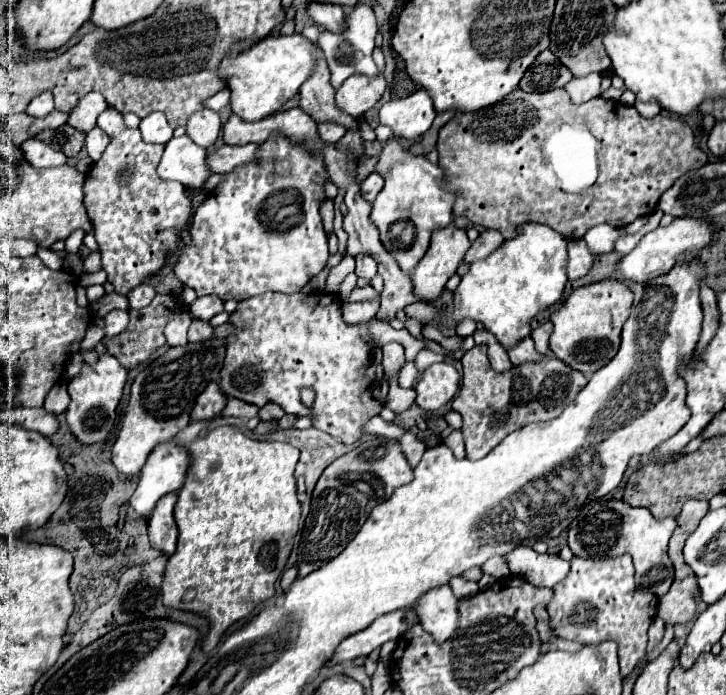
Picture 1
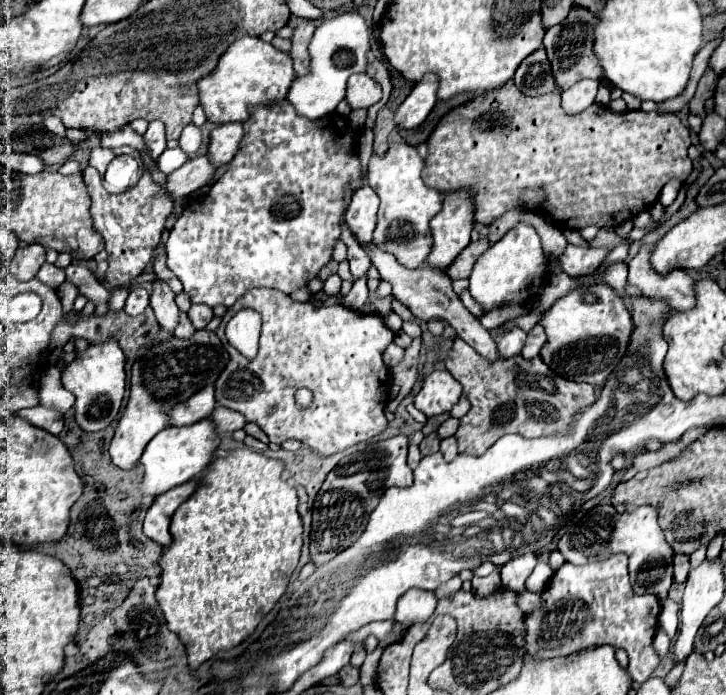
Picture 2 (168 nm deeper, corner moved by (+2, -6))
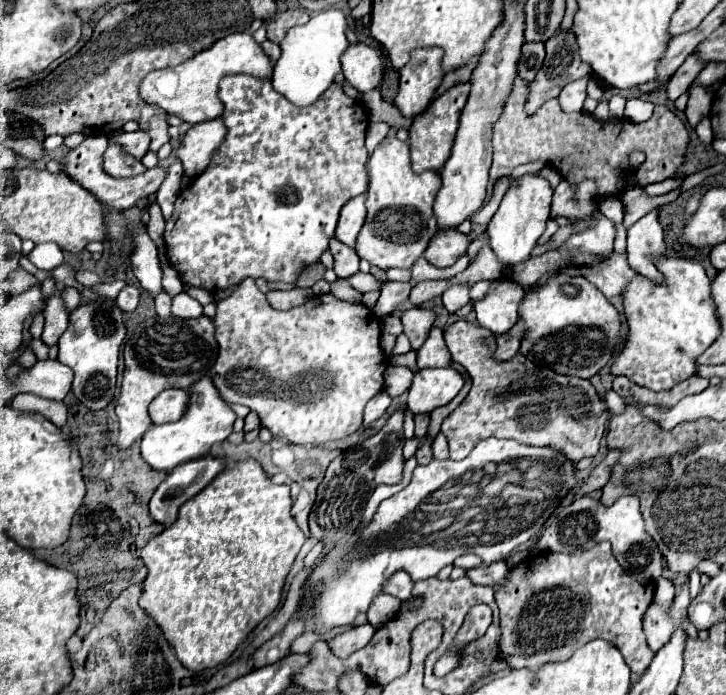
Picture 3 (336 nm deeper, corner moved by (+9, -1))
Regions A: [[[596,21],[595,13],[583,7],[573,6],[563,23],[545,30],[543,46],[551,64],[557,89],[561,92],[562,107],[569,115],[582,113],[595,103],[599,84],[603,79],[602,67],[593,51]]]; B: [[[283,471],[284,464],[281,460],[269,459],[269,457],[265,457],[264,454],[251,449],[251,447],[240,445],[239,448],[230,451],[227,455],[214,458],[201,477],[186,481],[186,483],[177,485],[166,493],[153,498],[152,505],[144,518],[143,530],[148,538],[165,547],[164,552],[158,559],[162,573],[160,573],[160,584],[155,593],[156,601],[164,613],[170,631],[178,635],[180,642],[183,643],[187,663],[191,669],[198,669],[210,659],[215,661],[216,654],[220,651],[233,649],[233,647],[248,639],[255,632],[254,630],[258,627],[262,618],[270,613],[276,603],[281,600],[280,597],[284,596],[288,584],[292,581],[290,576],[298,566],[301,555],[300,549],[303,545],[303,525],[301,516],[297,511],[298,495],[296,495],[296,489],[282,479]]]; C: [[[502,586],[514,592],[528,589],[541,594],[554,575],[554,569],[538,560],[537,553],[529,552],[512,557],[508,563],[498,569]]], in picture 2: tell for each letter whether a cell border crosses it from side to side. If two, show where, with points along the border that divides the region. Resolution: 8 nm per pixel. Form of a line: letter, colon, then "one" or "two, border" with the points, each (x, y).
A: two, border (600, 81), (588, 77), (581, 78), (571, 86), (560, 91)
B: two, border (199, 478), (195, 490), (171, 516), (169, 524), (171, 540), (165, 548)
C: two, border (538, 560), (525, 579), (525, 587)

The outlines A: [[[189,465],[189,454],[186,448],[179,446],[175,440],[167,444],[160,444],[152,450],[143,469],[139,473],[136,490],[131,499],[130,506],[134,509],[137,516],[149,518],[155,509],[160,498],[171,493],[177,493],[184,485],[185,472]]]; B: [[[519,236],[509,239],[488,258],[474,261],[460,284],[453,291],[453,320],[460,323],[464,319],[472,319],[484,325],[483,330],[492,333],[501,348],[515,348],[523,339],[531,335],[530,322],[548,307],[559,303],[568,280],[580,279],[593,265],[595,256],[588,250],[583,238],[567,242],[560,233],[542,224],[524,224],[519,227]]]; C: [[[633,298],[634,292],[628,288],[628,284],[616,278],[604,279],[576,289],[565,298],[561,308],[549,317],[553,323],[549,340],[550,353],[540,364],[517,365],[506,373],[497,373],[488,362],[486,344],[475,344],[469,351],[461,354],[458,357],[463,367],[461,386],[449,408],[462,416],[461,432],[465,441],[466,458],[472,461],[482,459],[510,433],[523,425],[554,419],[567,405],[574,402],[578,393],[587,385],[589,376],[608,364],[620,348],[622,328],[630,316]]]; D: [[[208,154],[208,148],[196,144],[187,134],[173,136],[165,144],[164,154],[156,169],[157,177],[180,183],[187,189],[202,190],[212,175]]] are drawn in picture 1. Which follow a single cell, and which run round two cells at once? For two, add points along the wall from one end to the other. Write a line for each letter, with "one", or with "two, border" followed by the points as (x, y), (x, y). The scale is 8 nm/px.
A: one
B: two, border (567, 242), (567, 277), (569, 279)
C: two, border (550, 353), (563, 360), (570, 367), (588, 376)
D: one

